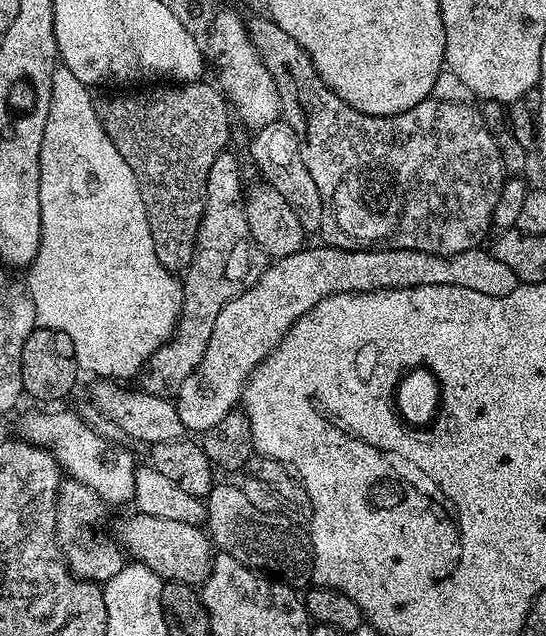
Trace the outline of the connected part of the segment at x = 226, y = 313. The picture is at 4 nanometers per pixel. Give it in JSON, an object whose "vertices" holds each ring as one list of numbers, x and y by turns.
{"vertices":[[306,245,291,253,291,257,272,260,259,281,251,285,251,289,239,293,235,301,227,301,227,305,219,309,219,317,215,317,215,329,211,329,211,341,207,341,207,353,203,353,203,361,199,361,191,377,187,377,187,381,183,381,175,393,179,421,183,421,186,432,204,433,221,418,227,417,227,413,242,402,245,382,256,367,279,346,291,325,295,325,303,313,315,309,315,305,319,305,319,301,328,295,338,295,344,291,386,291,419,285,459,285,463,289,475,289,475,293,487,293,487,297,507,297,507,293,519,285,515,273,511,273,509,266,503,265,503,261,499,261,499,257,495,257,489,249,464,251,458,255,432,255,411,249,348,251,342,247,320,246]]}

